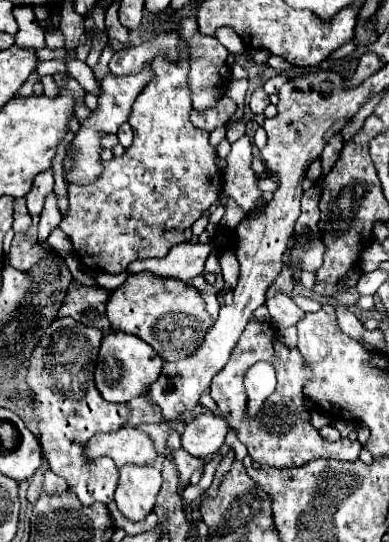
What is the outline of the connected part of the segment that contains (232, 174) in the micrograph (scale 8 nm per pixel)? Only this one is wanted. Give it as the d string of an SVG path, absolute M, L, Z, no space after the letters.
M242 136L231 144L224 170L224 196L232 198L246 214L262 196L262 190L258 188L260 176L252 170L252 158L252 144L248 136Z

